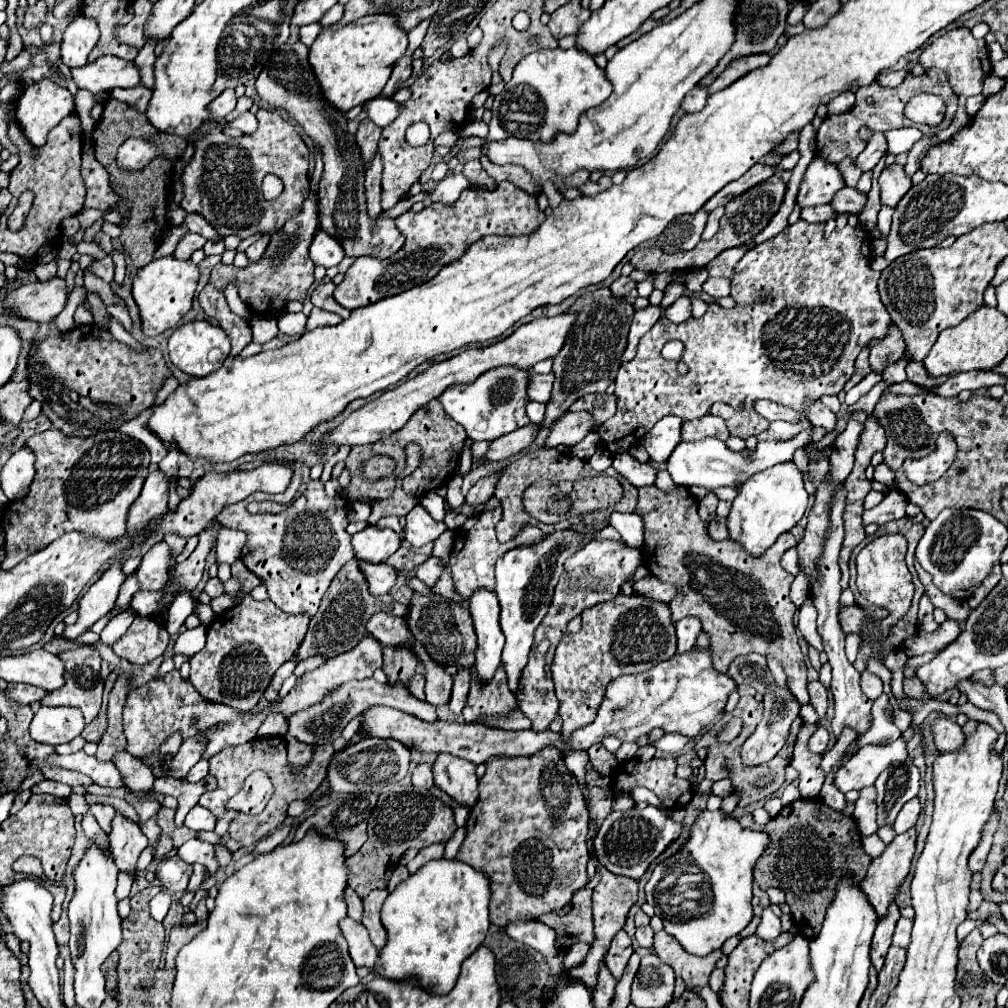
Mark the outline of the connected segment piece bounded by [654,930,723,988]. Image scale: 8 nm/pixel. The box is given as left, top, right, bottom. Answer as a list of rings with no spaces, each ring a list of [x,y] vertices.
[[[656,932],[656,942],[654,942],[654,952],[656,956],[674,968],[676,978],[682,978],[688,988],[704,988],[708,986],[710,974],[716,968],[718,958],[723,952],[721,949],[710,952],[708,956],[694,956],[688,954],[680,942],[676,942],[674,936],[662,932]]]

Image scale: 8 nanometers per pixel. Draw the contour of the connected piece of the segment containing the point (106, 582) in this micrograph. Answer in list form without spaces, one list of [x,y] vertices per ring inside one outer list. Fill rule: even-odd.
[[[112,562],[112,566],[102,574],[102,578],[98,582],[94,582],[88,592],[80,598],[78,602],[78,622],[72,626],[66,626],[64,630],[64,638],[74,640],[80,634],[84,634],[96,620],[100,620],[102,616],[106,616],[116,602],[118,590],[124,582],[124,574],[122,574],[122,562]]]

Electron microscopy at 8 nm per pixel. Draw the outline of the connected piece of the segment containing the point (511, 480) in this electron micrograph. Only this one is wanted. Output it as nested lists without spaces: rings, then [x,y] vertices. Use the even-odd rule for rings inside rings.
[[[532,448],[528,452],[524,452],[522,456],[518,456],[516,460],[512,460],[506,468],[504,468],[504,474],[500,476],[498,484],[496,484],[496,498],[500,500],[502,504],[502,520],[496,524],[496,534],[498,534],[498,540],[500,542],[506,542],[510,540],[520,528],[522,524],[536,524],[537,522],[528,514],[522,510],[522,494],[524,490],[546,478],[546,480],[552,480],[552,482],[560,482],[560,480],[578,480],[582,476],[594,476],[596,472],[590,468],[590,464],[586,460],[580,460],[580,458],[574,458],[574,456],[568,456],[564,452],[558,452],[556,448]]]

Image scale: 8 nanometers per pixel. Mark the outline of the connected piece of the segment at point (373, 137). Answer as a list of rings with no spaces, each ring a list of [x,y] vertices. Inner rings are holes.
[[[362,120],[360,122],[360,128],[356,132],[356,142],[358,142],[360,150],[362,150],[362,156],[364,156],[366,166],[372,160],[372,154],[376,154],[376,150],[378,150],[380,132],[382,132],[382,128],[376,126],[372,120]]]

